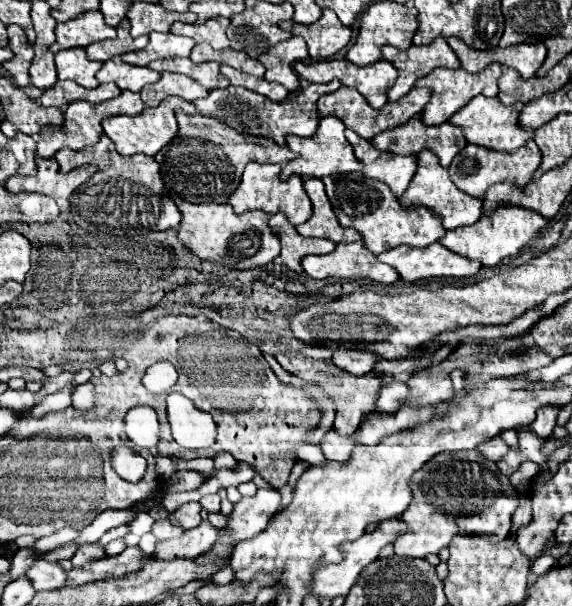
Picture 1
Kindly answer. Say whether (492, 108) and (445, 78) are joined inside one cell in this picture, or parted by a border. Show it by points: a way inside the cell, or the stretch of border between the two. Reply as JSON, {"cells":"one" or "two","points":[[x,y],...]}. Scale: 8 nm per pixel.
{"cells":"two","points":[[449,122],[452,115],[455,115],[462,107],[465,107],[466,103],[469,103],[474,97],[485,95],[486,97],[494,98],[498,96]]}

